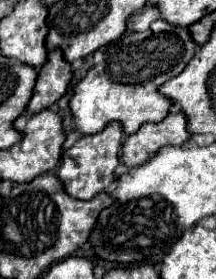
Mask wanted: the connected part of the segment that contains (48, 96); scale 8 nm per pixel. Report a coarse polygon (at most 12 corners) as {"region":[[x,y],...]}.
{"region":[[53,49],[27,109],[37,113],[57,103],[73,79],[71,63]]}

